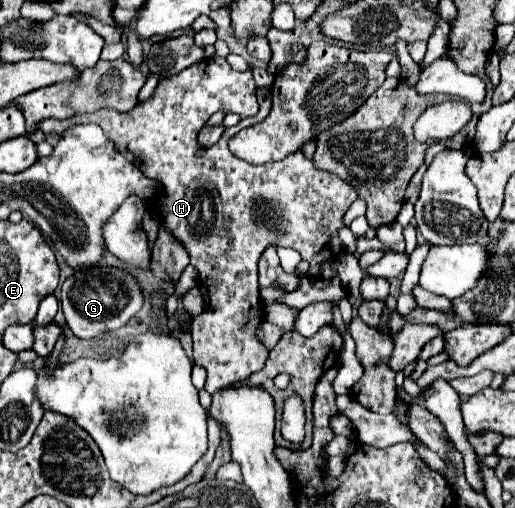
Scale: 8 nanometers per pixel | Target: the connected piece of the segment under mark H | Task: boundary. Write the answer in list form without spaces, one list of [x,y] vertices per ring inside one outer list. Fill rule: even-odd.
[[[213,58],[213,60],[203,60],[199,64],[193,64],[178,74],[166,76],[147,100],[138,103],[129,112],[120,113],[111,108],[101,108],[93,114],[71,116],[67,120],[51,118],[39,124],[39,130],[43,134],[51,134],[51,132],[63,134],[69,126],[95,122],[103,128],[103,132],[109,138],[113,138],[113,142],[117,144],[117,148],[121,150],[125,158],[129,158],[147,178],[153,178],[163,184],[158,207],[157,202],[155,203],[155,214],[159,216],[163,228],[175,240],[179,240],[189,252],[191,266],[199,272],[199,284],[207,288],[209,300],[211,300],[209,308],[205,308],[193,320],[193,326],[191,326],[193,362],[207,370],[205,390],[209,394],[237,380],[243,380],[265,366],[267,348],[255,338],[255,330],[263,322],[263,304],[259,298],[259,282],[257,282],[257,258],[261,256],[261,252],[265,252],[269,244],[293,248],[301,254],[303,260],[309,262],[307,276],[311,280],[319,280],[321,266],[341,254],[339,230],[345,226],[343,214],[357,200],[357,192],[353,190],[353,186],[341,180],[337,174],[319,170],[313,164],[313,160],[305,158],[303,150],[293,152],[293,156],[287,156],[285,160],[267,162],[263,166],[251,166],[245,160],[239,160],[237,156],[233,156],[227,148],[229,138],[233,138],[241,128],[261,122],[261,118],[265,118],[269,112],[271,112],[271,90],[257,88],[257,98],[255,98],[255,82],[253,82],[251,70],[237,72],[227,64],[227,60]],[[217,110],[235,112],[243,120],[237,126],[227,128],[221,140],[217,142],[217,146],[211,146],[205,150],[199,146],[197,134],[207,122],[207,118],[215,114]]]

